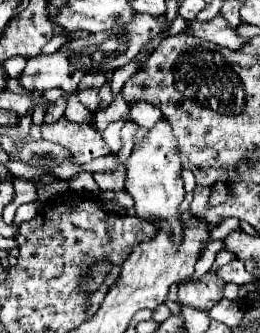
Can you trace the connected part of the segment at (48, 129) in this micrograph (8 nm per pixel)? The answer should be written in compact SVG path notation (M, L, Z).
M59 118L53 124L41 124L41 132L45 140L57 142L71 152L71 160L75 164L87 164L99 156L109 154L109 148L101 134L91 126L79 126L69 122L67 118Z

